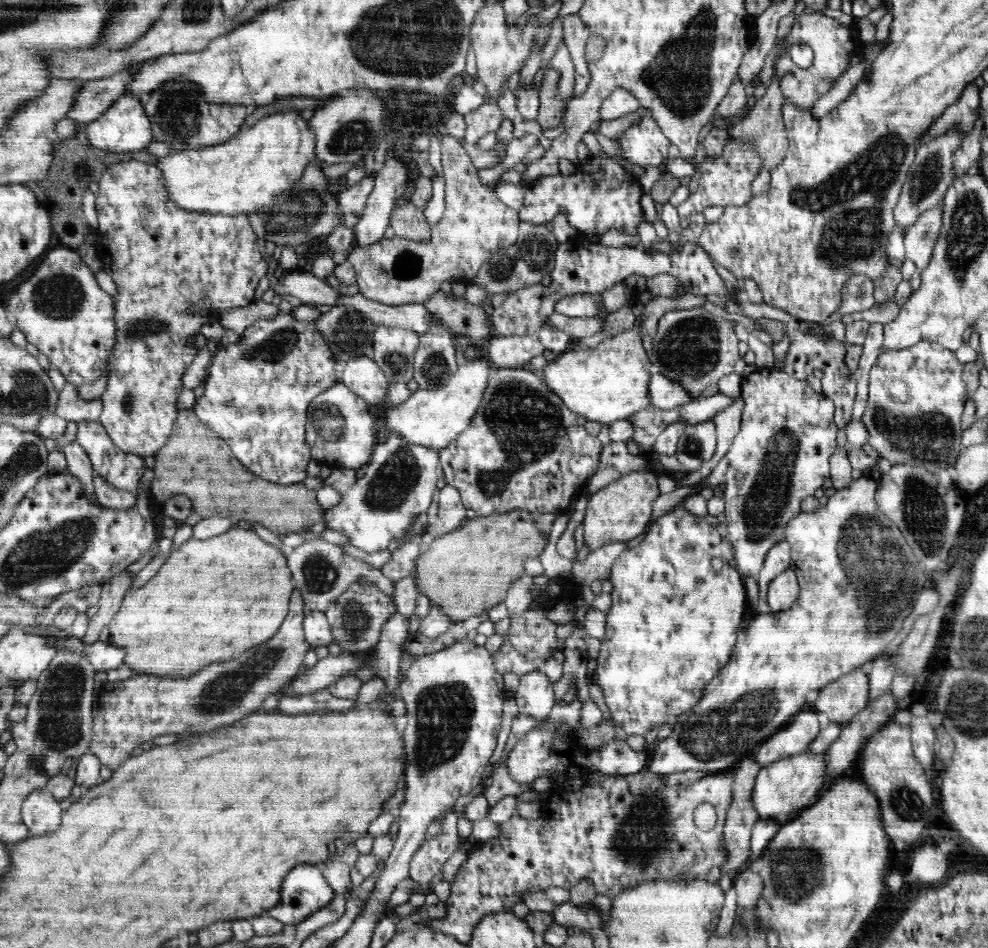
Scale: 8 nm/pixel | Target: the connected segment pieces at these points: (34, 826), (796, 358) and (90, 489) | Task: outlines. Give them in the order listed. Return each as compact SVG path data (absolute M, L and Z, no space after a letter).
M46 788L34 789L22 802L20 816L30 837L56 832L62 820L60 801Z
M764 302L754 303L753 312L756 313L758 318L779 320L784 324L785 333L790 338L790 345L785 354L785 360L776 364L784 373L802 380L813 374L815 370L823 372L823 378L821 379L823 394L834 403L834 422L836 426L839 429L844 429L846 424L851 421L852 405L857 394L856 379L854 379L851 370L844 362L846 352L844 341L830 340L825 337L825 332L823 331L825 328L820 328L816 322L794 318L786 311L774 308Z
M70 441L65 444L64 455L66 455L67 468L69 473L76 478L79 478L83 486L85 495L93 504L99 504L98 497L94 493L94 472L90 457L86 455L86 451L78 444L78 441Z

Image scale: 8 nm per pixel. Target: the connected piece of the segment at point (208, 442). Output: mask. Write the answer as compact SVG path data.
M182 409L174 424L173 432L164 442L163 448L154 454L154 480L150 482L147 492L150 498L154 498L159 504L164 504L170 497L176 494L186 494L190 497L192 511L200 513L207 519L214 515L233 515L239 520L254 522L264 528L273 531L274 536L284 536L292 532L299 532L320 522L323 508L317 501L317 491L308 489L303 482L298 484L274 484L252 474L233 455L232 449L226 441L222 440L208 425L200 422L192 409Z

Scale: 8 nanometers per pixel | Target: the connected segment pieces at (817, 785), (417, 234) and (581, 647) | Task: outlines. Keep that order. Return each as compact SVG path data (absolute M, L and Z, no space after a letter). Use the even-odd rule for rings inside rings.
M805 751L760 768L750 799L758 811L758 818L785 820L817 802L825 790L822 788L824 780L826 780L826 755Z
M398 200L390 214L390 225L396 237L414 242L428 243L432 227L423 211L410 200Z
M575 629L570 636L564 639L566 644L564 644L565 650L562 651L564 653L562 676L560 676L560 680L556 680L552 684L556 703L566 694L570 683L574 683L575 696L582 701L582 704L589 697L588 680L591 672L588 670L588 662L591 658L588 654L586 640L582 635L580 630Z

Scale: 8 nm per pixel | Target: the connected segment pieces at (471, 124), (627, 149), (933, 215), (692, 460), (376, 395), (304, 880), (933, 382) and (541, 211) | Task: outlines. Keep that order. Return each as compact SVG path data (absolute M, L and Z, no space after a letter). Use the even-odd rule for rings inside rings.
M486 102L478 110L465 114L464 118L467 123L464 139L473 145L488 132L498 130L504 120L496 102Z
M650 117L642 118L630 126L617 142L626 162L642 168L656 168L666 162L671 146L669 139Z
M936 204L932 210L922 212L920 218L903 232L905 259L916 265L917 273L921 274L932 260L932 251L941 227L942 205Z
M716 423L688 425L677 442L675 457L687 472L695 471L710 460L717 449Z
M368 356L347 362L340 382L369 405L383 405L389 392L389 382L384 371Z
M300 864L284 878L278 904L269 908L266 914L284 923L284 926L295 925L326 906L334 895L321 866Z
M928 340L916 341L916 344L897 351L880 351L869 372L868 404L861 419L869 432L868 442L877 456L893 464L925 467L935 474L950 468L952 462L958 460L964 449L964 445L960 444L963 432L960 420L968 400L962 366L955 351Z
M602 152L600 156L591 156L587 160L581 161L576 166L576 172L572 176L544 176L532 183L529 189L525 190L524 202L519 210L519 219L530 224L553 223L556 214L564 214L570 226L576 228L577 232L585 233L589 236L600 235L606 230L613 228L622 234L635 235L638 233L638 225L642 222L642 206L640 199L643 196L639 180L634 174L626 172L622 168L621 162L616 160L616 156L609 156L608 152Z

